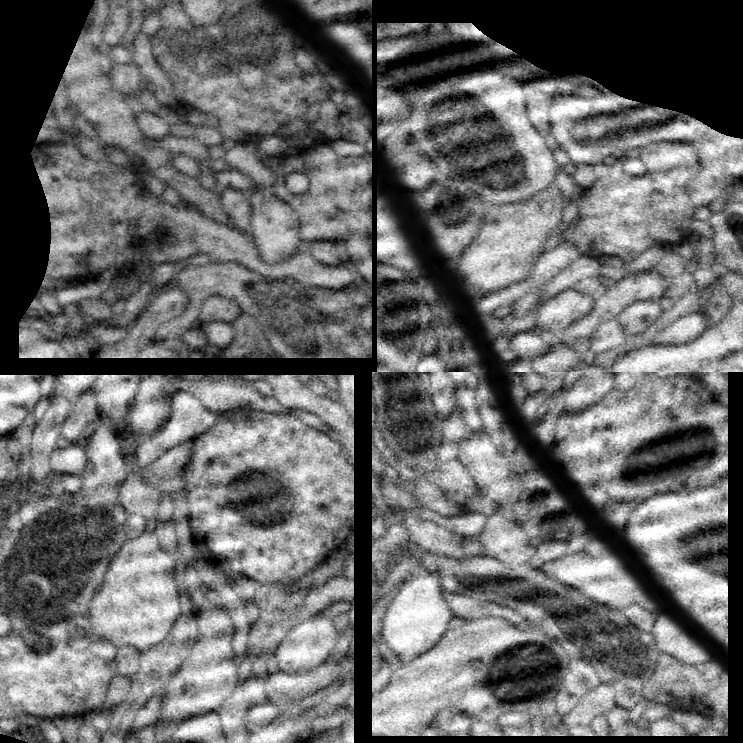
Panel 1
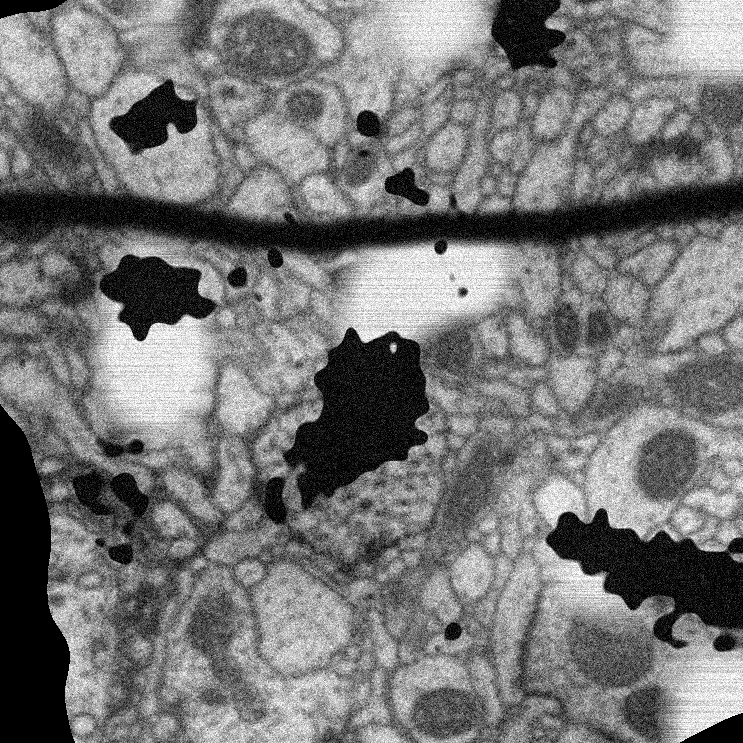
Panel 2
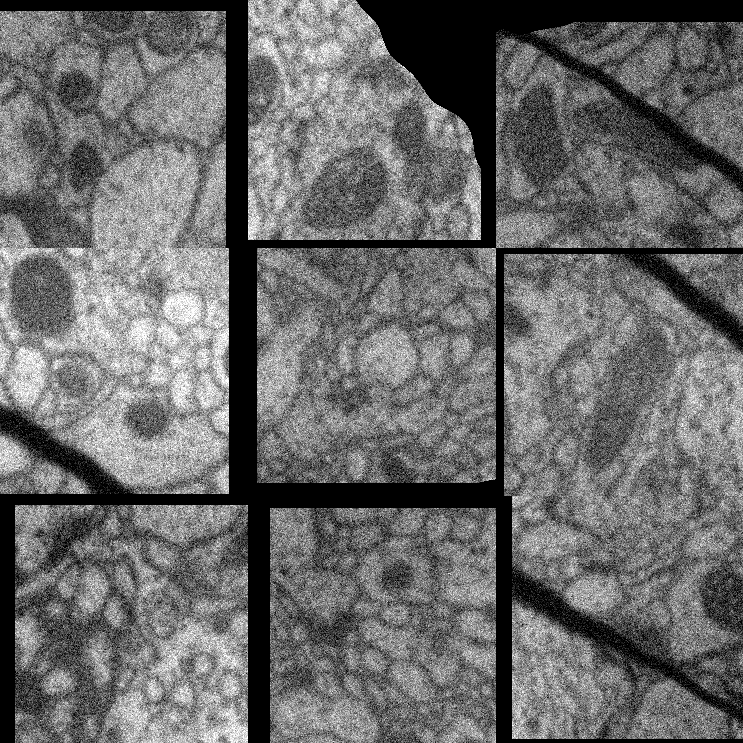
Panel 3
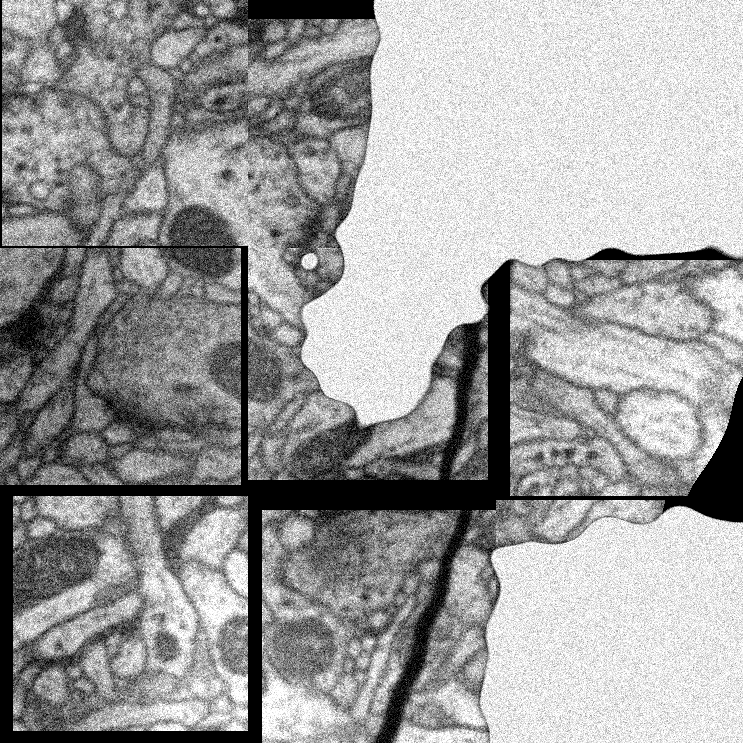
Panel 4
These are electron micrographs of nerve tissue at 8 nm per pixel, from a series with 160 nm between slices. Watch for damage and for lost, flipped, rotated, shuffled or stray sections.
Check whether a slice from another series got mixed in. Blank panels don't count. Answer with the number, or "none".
4

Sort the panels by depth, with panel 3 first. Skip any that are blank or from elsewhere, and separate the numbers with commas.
3, 2, 1

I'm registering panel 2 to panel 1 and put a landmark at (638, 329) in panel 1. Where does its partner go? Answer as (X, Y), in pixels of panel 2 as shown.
(523, 114)

